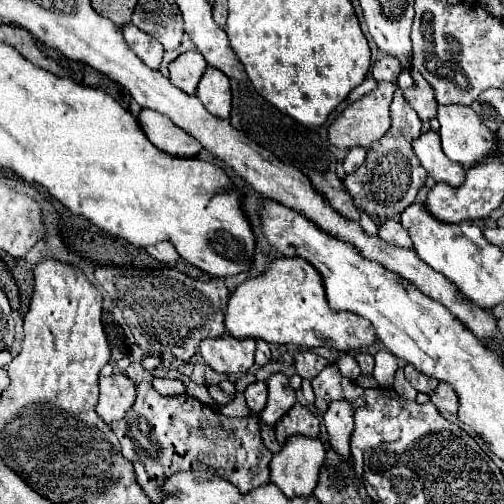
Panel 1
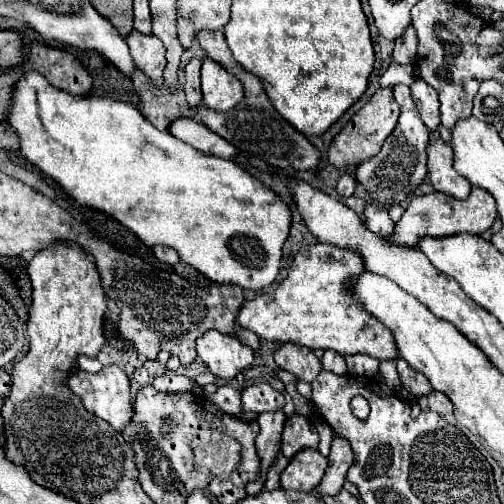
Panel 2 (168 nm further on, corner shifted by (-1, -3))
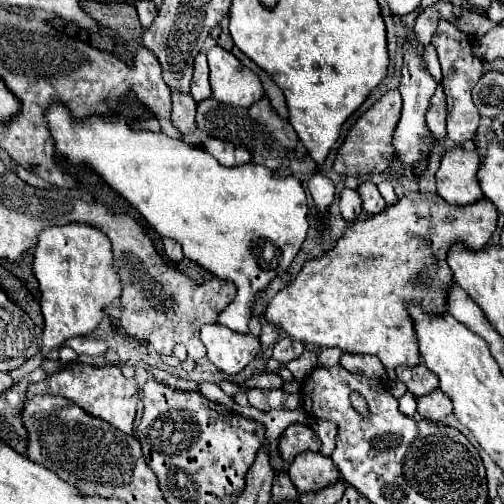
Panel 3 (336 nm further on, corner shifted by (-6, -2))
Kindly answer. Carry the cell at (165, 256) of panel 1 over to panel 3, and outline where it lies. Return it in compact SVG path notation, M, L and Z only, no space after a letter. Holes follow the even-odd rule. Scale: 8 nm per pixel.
M164 238L164 252L166 252L166 256L168 256L170 260L174 260L174 262L180 262L180 260L184 258L182 246L180 246L176 240L172 240L172 238Z

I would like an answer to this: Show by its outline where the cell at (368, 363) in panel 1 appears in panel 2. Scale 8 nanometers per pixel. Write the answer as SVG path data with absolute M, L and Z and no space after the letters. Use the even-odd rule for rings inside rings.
M347 355L347 373L353 377L373 377L379 371L379 361L371 355Z

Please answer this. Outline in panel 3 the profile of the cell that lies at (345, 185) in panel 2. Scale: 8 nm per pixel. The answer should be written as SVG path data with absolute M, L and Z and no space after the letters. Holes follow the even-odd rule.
M348 188L342 190L342 194L340 194L340 212L350 224L354 224L358 220L360 212L362 212L362 200L360 200L356 190L348 190Z

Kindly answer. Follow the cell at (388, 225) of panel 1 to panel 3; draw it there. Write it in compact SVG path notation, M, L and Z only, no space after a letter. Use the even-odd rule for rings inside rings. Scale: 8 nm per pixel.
M370 180L362 182L362 184L358 186L358 194L360 194L360 198L362 198L362 208L364 208L368 214L378 214L378 212L382 212L382 210L386 208L386 202L384 202L384 198L380 196L380 192L378 192L378 188L376 188L374 182L370 182Z

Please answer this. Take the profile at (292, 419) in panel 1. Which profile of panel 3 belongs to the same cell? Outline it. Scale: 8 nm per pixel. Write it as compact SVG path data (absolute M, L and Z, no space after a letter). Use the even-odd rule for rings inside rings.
M292 424L282 432L278 450L280 450L280 456L290 464L290 462L294 462L294 458L298 454L302 454L306 450L316 452L316 450L320 450L320 446L322 446L322 442L310 426Z

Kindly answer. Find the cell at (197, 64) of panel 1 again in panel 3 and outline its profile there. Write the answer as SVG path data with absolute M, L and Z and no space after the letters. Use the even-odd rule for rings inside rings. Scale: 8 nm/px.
M198 54L194 60L194 78L192 78L192 86L190 86L190 94L196 102L210 98L210 82L208 82L208 64L206 64L206 56Z

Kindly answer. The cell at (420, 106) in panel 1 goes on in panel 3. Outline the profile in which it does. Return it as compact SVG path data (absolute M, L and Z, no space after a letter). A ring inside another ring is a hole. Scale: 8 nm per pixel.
M438 84L436 92L430 100L430 108L426 112L426 126L436 140L446 138L446 96L444 96L444 90L440 84Z

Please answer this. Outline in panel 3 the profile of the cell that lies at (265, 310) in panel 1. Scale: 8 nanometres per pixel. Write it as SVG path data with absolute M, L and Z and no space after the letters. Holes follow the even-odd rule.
M408 192L402 200L398 200L394 206L388 206L384 212L352 224L336 242L334 250L316 260L308 260L296 280L272 298L266 308L266 320L280 326L290 334L290 338L300 342L322 348L336 346L350 354L374 354L382 360L384 368L420 364L422 360L418 338L406 304L416 302L430 316L446 314L446 298L454 282L446 264L450 248L460 242L470 250L482 250L496 230L496 218L496 206L486 198L470 206L450 206L438 194ZM418 240L420 252L432 252L436 262L418 262Z

